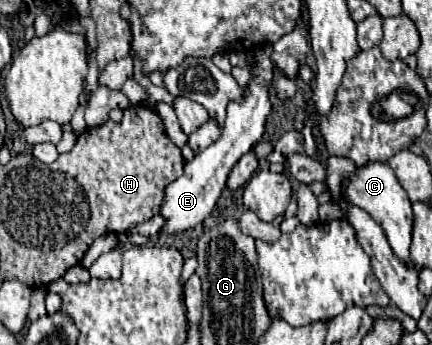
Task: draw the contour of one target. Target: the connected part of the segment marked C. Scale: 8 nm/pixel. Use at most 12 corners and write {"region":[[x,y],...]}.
{"region":[[383,161],[357,167],[349,201],[409,263],[411,201]]}

